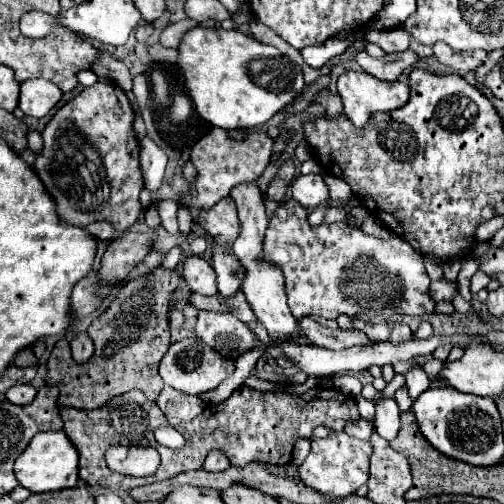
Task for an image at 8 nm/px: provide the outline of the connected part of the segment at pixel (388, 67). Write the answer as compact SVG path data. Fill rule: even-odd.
M407 50L403 54L389 54L381 60L371 58L367 52L361 52L355 60L367 74L371 74L383 82L395 82L395 80L399 80L403 70L411 68L419 58L411 50Z

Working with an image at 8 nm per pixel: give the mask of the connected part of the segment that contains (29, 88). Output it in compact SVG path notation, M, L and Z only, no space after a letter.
M27 80L21 84L19 108L25 116L43 118L61 100L63 92L47 80Z

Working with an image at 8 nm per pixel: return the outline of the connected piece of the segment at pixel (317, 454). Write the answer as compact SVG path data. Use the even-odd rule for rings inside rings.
M335 432L327 440L313 440L311 452L305 462L299 466L299 476L305 484L319 490L327 496L347 496L353 494L359 486L367 482L369 476L369 458L373 454L373 446L369 440L355 440L345 432Z

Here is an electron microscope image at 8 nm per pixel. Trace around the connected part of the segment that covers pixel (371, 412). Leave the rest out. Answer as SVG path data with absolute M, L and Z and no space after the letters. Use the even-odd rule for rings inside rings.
M357 396L355 402L357 402L357 406L359 406L361 416L373 420L373 416L375 416L375 404L373 404L373 400L367 400L367 398L363 398L363 396Z

